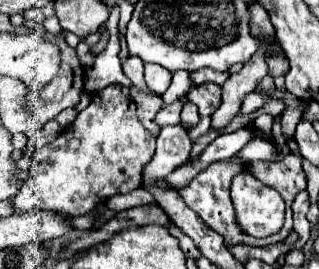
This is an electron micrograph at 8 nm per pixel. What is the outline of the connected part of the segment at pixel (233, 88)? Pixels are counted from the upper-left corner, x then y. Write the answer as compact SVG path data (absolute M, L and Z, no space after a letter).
M263 49L257 51L253 55L253 59L243 65L243 69L237 75L231 75L223 85L221 85L221 95L223 95L223 103L221 107L215 111L213 115L213 129L223 129L237 113L241 107L241 101L247 93L251 93L259 79L263 79L267 75L267 65L265 65L265 55Z

